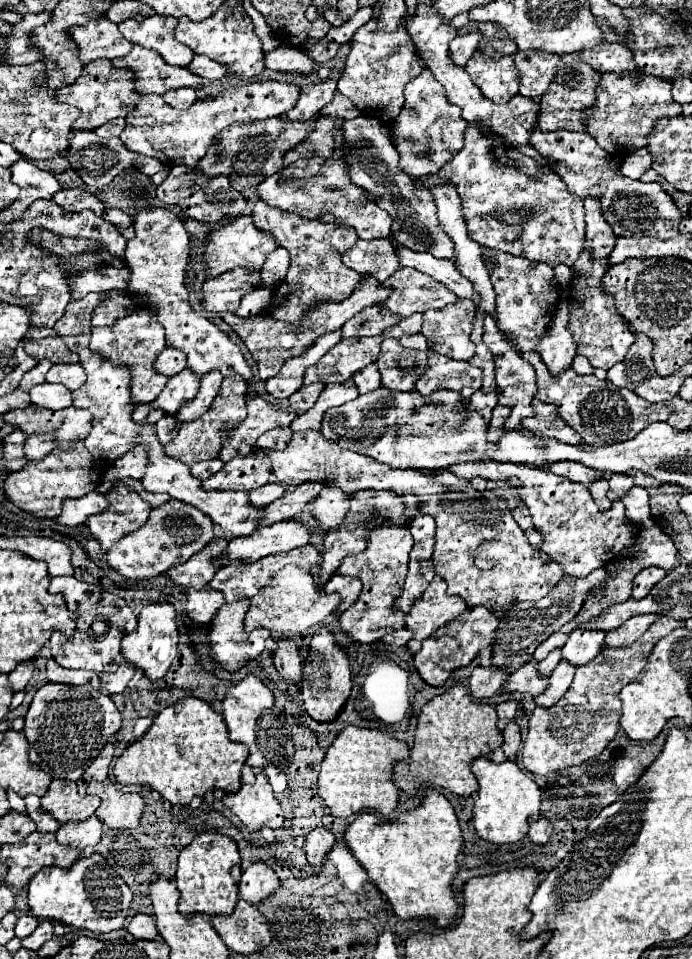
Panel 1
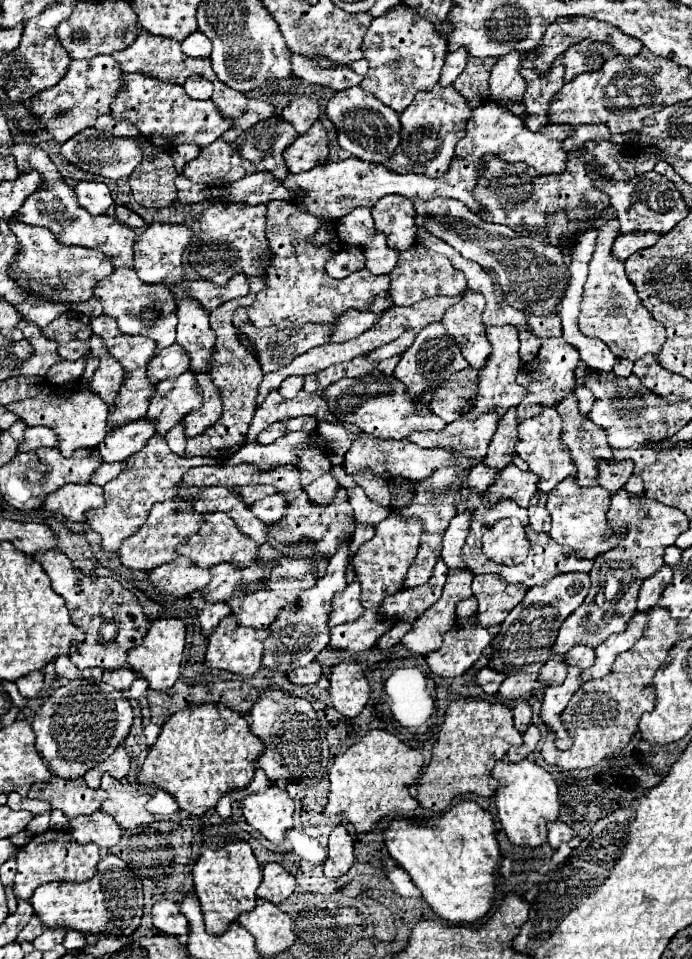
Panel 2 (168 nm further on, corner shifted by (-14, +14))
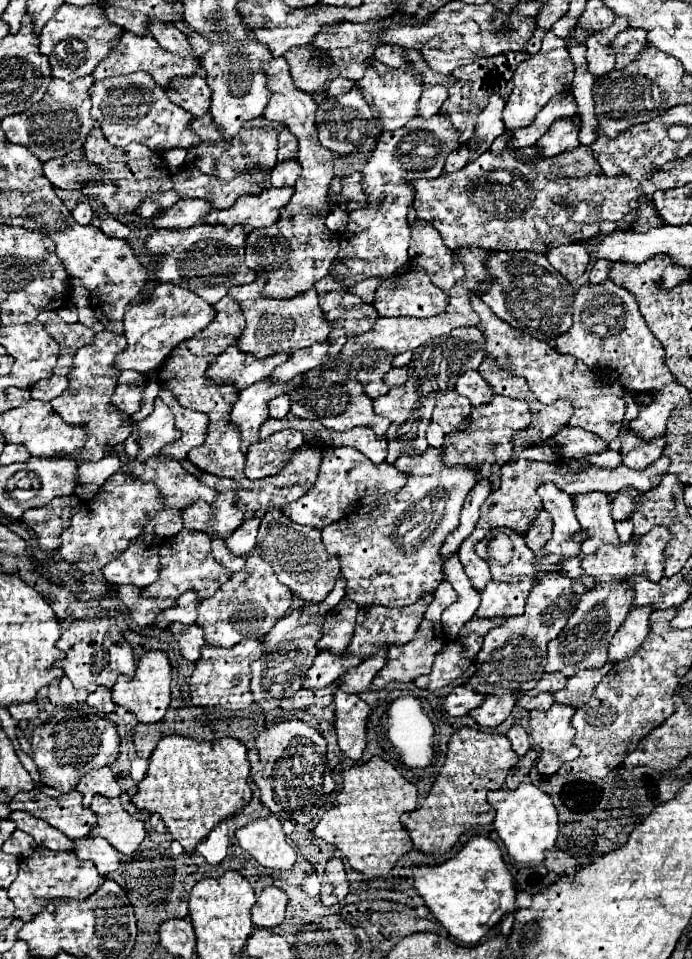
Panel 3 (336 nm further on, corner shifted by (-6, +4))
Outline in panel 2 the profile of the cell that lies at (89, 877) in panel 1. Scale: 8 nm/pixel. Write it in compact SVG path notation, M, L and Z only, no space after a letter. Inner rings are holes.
M108 854L100 860L100 872L96 872L92 880L84 884L42 884L36 888L30 904L44 928L72 928L84 934L130 936L142 918L142 882L124 860Z

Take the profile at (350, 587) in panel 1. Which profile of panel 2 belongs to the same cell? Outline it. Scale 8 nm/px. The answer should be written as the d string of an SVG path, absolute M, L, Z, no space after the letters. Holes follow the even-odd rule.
M352 582L346 586L346 590L336 596L334 604L332 604L332 614L328 620L328 626L338 626L344 622L354 622L362 616L364 608L360 604L360 582Z

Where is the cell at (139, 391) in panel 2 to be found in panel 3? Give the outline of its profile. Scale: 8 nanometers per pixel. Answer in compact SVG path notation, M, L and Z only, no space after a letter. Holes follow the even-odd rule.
M98 332L94 336L92 346L84 346L76 352L74 362L72 362L72 372L68 374L70 386L64 390L64 394L60 394L60 398L52 400L50 404L54 406L54 410L70 424L82 424L88 428L88 440L82 448L82 452L72 454L78 462L84 460L100 460L106 452L110 452L116 444L122 444L128 434L132 432L130 426L130 416L128 414L120 414L120 410L116 410L116 406L112 406L112 394L116 390L116 382L120 378L120 370L116 370L114 366L114 358L124 352L126 340L120 334L112 334L112 332Z

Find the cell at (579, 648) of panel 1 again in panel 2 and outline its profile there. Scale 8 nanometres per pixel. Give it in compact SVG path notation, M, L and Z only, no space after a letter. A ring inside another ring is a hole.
M572 648L562 658L564 658L564 662L568 666L578 666L580 670L590 668L594 664L594 660L596 660L594 648Z

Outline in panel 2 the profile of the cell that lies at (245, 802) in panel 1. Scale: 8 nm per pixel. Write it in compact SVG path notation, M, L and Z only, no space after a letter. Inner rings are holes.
M270 786L264 794L248 794L242 800L246 822L266 840L280 844L286 830L294 828L294 802L278 786Z

